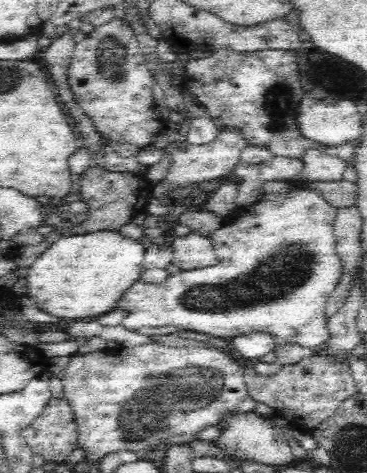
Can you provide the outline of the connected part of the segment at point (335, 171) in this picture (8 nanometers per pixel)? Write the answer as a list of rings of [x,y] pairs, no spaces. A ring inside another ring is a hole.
[[[315,147],[303,152],[300,157],[304,168],[299,176],[294,179],[311,181],[341,181],[343,173],[347,169],[345,160],[338,156],[331,156],[323,152],[323,149]]]

